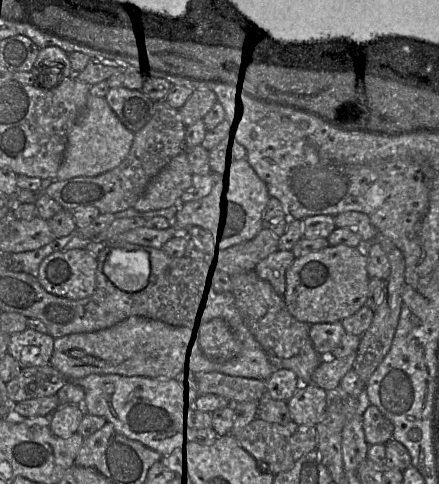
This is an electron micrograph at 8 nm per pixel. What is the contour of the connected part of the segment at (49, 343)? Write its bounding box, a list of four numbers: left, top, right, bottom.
[8,328,55,368]

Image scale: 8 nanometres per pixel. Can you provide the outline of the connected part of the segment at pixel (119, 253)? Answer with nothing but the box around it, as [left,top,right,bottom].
[103,246,150,292]

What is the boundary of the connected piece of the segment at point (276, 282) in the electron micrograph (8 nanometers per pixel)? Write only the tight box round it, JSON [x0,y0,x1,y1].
[255,250,296,296]

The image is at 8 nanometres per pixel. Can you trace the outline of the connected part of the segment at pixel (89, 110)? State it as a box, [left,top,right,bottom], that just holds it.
[55,95,134,180]

